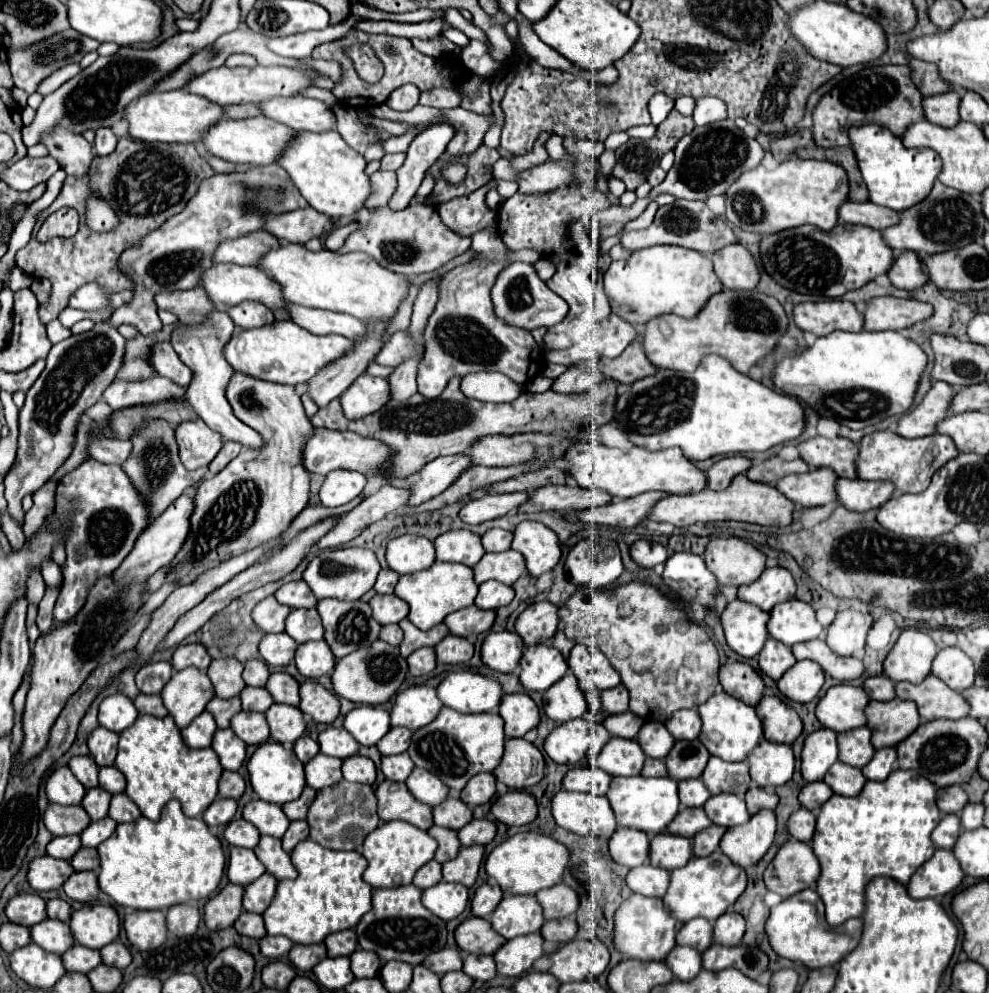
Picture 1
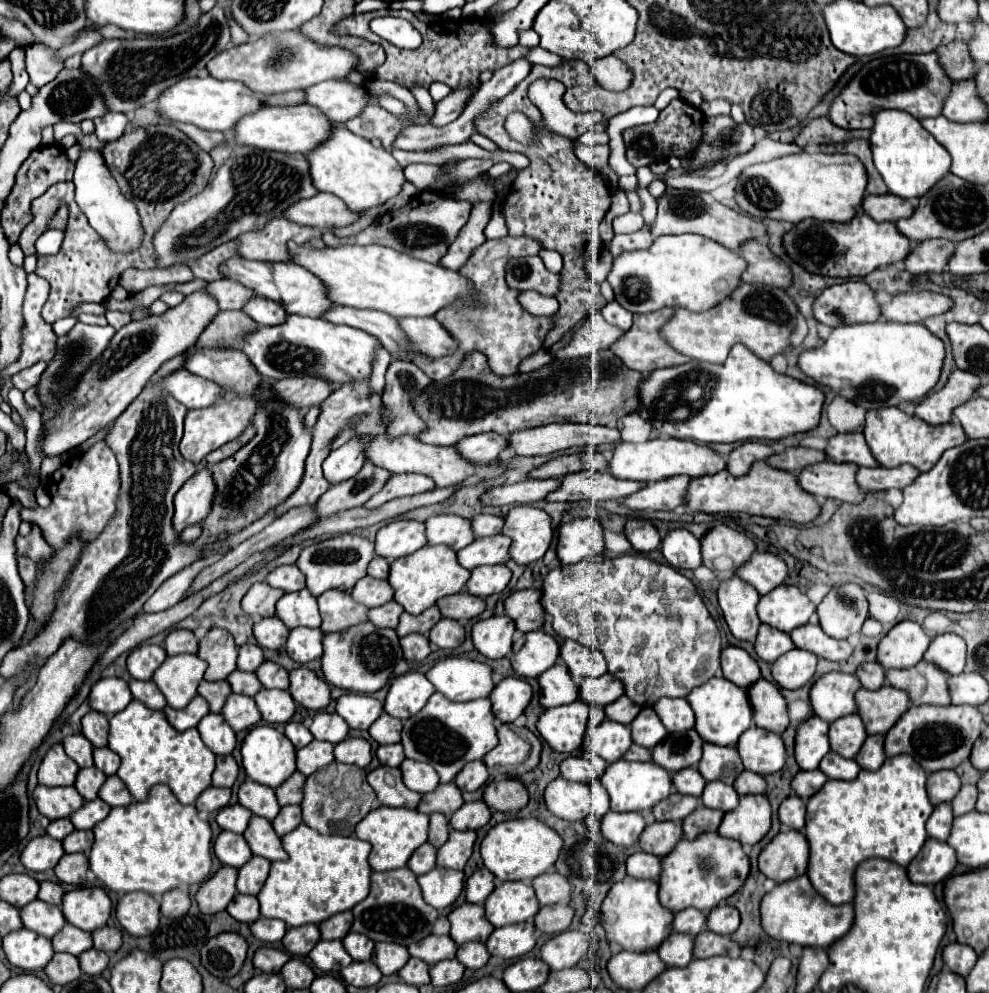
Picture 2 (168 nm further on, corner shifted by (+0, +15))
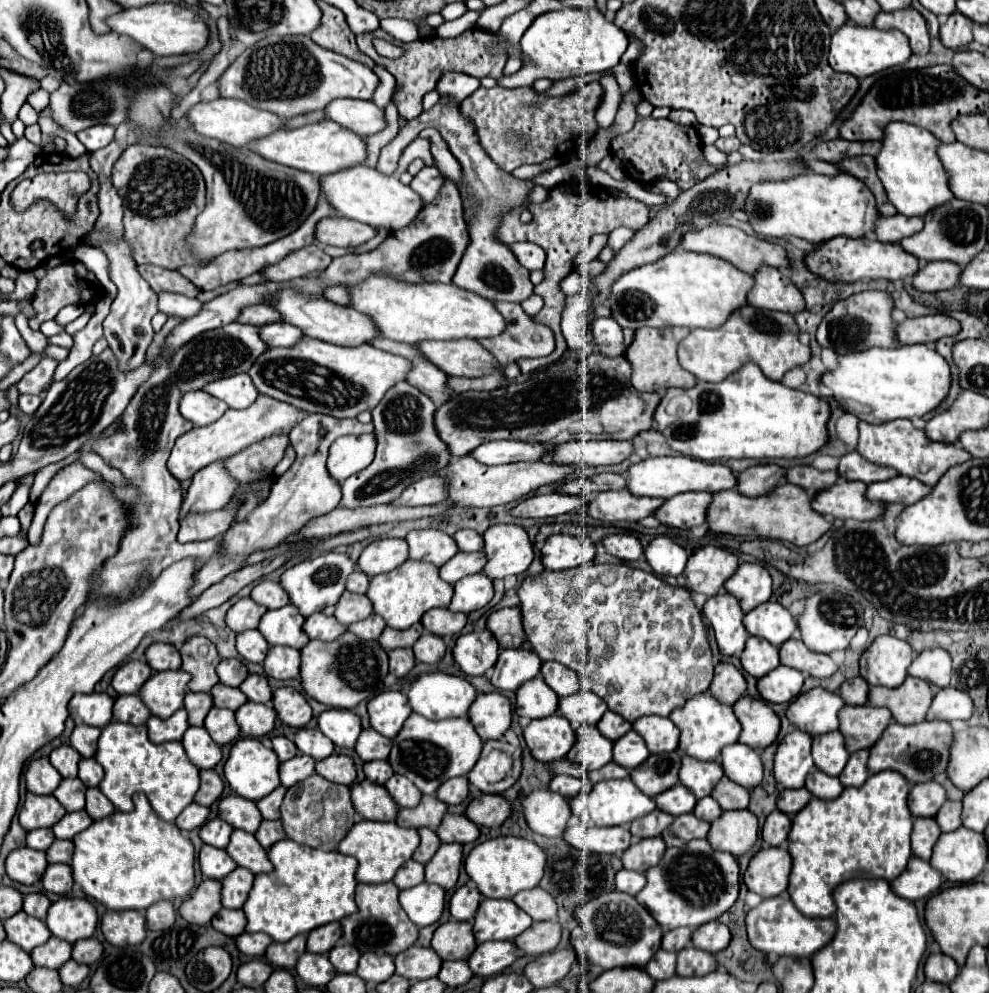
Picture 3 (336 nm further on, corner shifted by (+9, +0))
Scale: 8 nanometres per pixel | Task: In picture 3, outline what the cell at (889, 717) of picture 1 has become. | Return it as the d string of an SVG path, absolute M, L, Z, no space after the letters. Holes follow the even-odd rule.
M844 705L838 713L840 731L846 739L846 749L850 753L860 749L870 749L882 735L882 731L890 725L892 713L886 707L852 707Z

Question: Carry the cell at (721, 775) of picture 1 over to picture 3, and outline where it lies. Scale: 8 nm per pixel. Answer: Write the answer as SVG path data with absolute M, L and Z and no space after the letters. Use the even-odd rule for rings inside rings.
M688 755L682 757L680 783L686 785L696 795L696 799L710 795L722 777L724 769L718 761L698 761Z

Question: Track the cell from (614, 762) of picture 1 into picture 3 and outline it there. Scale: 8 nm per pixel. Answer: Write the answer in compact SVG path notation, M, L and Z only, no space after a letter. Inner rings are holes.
M586 727L578 731L574 747L576 747L576 759L578 763L582 763L586 771L602 769L612 761L612 741L600 735L596 727Z

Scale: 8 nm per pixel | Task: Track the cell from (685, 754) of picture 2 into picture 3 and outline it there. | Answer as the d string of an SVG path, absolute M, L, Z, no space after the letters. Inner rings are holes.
M658 753L650 755L642 765L630 771L630 779L638 789L646 791L646 795L656 797L658 793L674 787L678 783L680 771L680 753Z

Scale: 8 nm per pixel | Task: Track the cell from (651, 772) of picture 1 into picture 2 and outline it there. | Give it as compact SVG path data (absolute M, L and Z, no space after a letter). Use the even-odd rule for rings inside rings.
M633 744L629 750L627 750L627 754L623 756L623 760L635 760L635 762L649 762L651 760L651 752L647 750L647 748L643 748L643 746L637 746L637 744Z

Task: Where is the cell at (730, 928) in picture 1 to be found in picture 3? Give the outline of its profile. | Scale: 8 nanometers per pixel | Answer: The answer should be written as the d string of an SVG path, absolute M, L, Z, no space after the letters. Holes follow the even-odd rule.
M708 921L692 933L692 945L702 951L718 953L726 949L728 943L730 943L730 929L720 921Z

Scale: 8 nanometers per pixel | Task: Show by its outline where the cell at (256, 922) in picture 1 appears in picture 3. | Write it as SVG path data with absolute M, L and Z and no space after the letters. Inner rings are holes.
M222 909L218 915L212 919L214 929L228 937L238 937L246 931L246 917L240 909Z

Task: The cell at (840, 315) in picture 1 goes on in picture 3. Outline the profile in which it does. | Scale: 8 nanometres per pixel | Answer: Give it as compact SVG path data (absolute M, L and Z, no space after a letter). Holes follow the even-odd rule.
M862 291L848 299L840 299L834 307L826 313L822 323L818 325L816 339L822 347L830 347L836 353L850 353L850 351L864 351L866 347L892 347L894 345L894 327L892 327L892 311L894 303L892 297L884 291Z

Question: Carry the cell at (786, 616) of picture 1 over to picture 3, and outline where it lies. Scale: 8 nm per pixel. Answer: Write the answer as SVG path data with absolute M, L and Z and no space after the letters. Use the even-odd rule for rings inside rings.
M768 601L744 615L744 627L750 635L768 639L774 647L780 647L798 629L798 623L780 603Z

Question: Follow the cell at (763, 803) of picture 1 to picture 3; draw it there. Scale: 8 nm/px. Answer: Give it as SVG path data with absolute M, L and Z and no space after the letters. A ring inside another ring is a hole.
M722 779L722 783L718 783L714 795L712 795L722 809L746 809L748 801L750 801L750 793L748 789L736 785L730 779Z

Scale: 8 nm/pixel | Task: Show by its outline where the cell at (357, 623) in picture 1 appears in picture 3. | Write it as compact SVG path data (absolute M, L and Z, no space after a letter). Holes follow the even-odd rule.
M312 613L306 619L304 629L310 639L320 639L320 641L334 641L342 633L346 633L346 627L334 615L324 615L324 613Z

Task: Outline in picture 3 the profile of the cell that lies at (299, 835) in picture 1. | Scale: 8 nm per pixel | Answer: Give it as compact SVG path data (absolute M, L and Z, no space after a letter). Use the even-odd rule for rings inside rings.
M262 821L260 829L256 831L256 839L264 849L270 849L276 841L280 841L284 837L286 837L286 833L284 833L284 827L280 821Z

